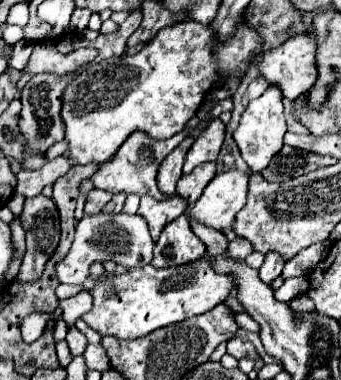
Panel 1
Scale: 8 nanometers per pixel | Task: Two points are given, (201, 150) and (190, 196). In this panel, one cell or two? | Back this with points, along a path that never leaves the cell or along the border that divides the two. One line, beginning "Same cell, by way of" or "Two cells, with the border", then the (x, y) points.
Two cells, with the border (183, 175), (190, 174), (192, 170), (195, 170), (198, 166), (201, 166), (202, 164), (216, 162)

